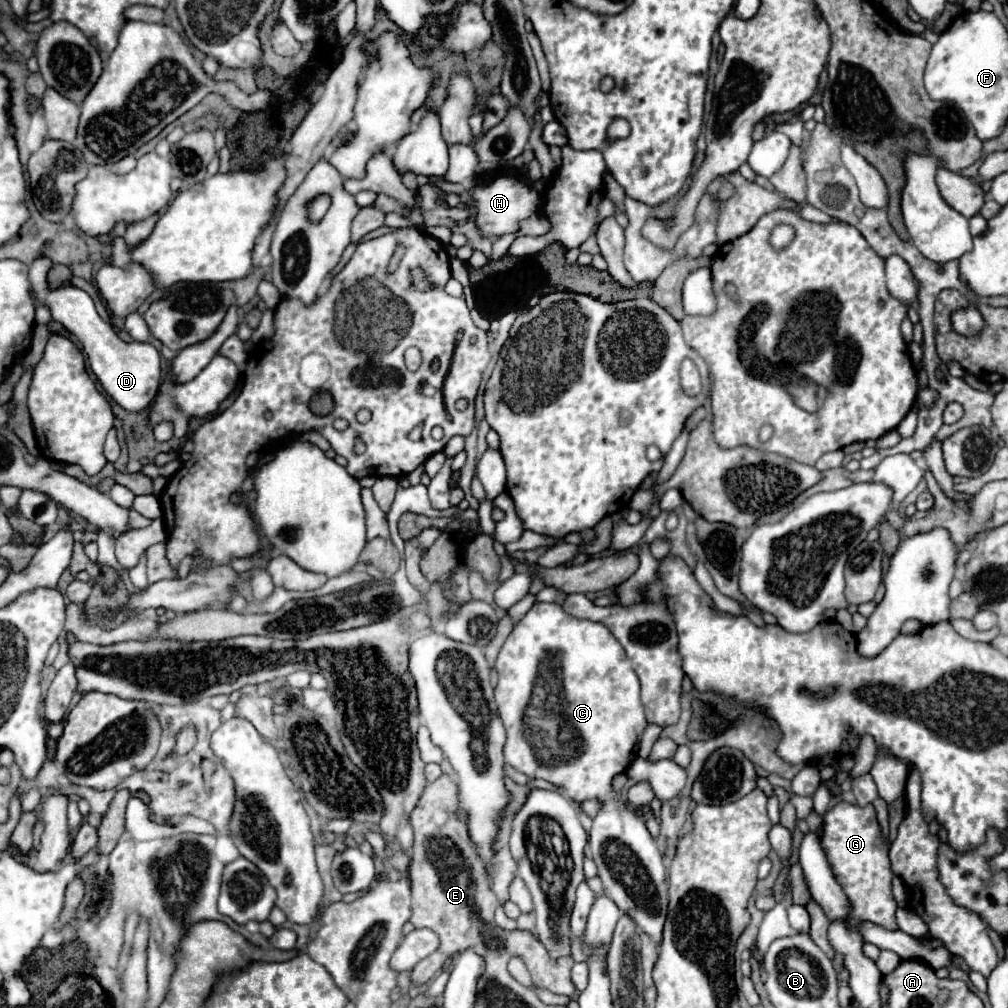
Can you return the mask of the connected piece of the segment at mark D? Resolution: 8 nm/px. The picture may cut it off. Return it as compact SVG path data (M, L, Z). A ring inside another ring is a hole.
M47 256L35 258L29 266L29 282L35 294L35 300L51 310L53 320L61 322L77 340L83 344L83 352L87 356L89 368L95 372L105 392L125 410L141 412L157 394L161 384L161 354L155 346L147 342L123 342L115 330L97 314L93 298L75 286L59 286L49 288L47 274L51 268L51 260Z

